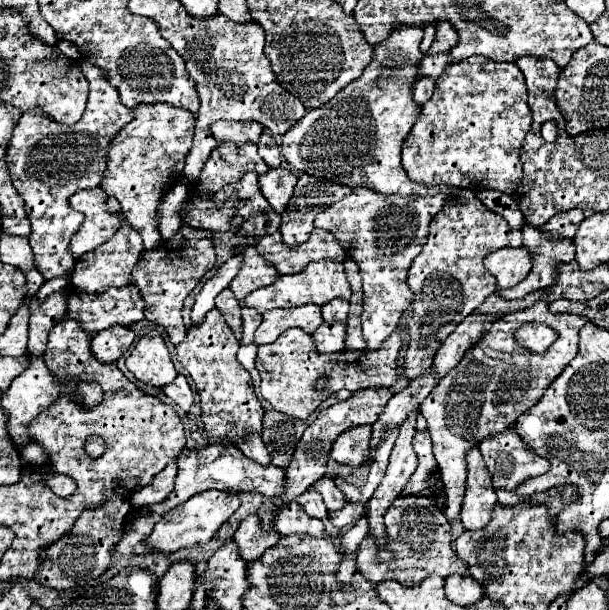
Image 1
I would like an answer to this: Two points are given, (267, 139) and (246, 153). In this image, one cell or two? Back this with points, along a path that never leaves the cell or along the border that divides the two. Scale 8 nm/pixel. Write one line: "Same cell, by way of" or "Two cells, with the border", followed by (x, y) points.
Two cells, with the border (257, 144), (259, 156), (261, 156), (261, 158), (263, 158), (263, 160), (269, 165), (270, 169)

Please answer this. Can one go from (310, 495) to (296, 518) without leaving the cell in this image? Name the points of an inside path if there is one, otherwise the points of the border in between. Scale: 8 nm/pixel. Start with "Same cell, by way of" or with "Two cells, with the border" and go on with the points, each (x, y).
Two cells, with the border (297, 501), (299, 504), (301, 504), (301, 506), (303, 506), (305, 512), (311, 518), (322, 520), (326, 527)

